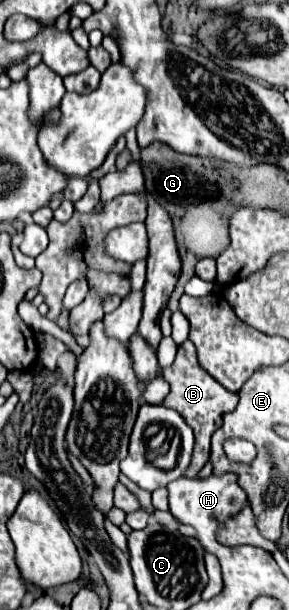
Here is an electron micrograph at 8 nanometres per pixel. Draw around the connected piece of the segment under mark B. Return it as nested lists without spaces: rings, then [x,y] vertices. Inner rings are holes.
[[[189,339],[183,345],[179,345],[175,361],[171,363],[171,367],[163,367],[161,375],[171,385],[171,393],[165,397],[163,405],[179,411],[181,417],[189,423],[189,427],[193,427],[193,433],[195,433],[195,451],[193,451],[191,465],[189,465],[189,469],[185,473],[185,477],[193,477],[203,469],[203,465],[209,459],[211,435],[221,427],[223,415],[237,407],[237,393],[231,393],[229,389],[225,389],[207,371],[203,371],[199,367],[197,351],[195,351],[195,347],[193,347],[193,343]]]

